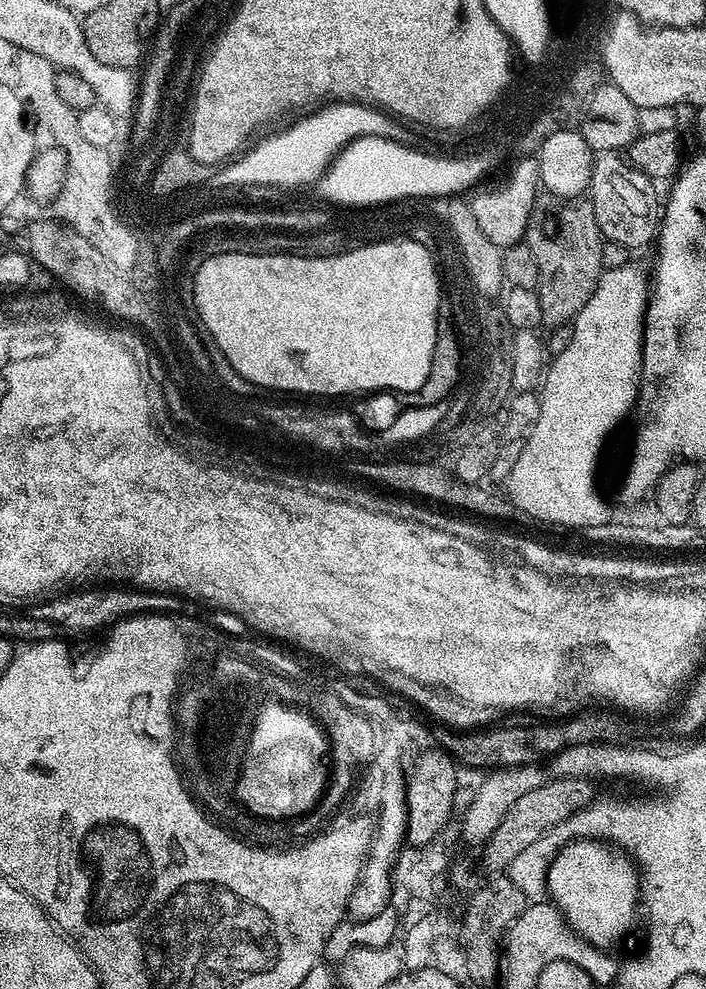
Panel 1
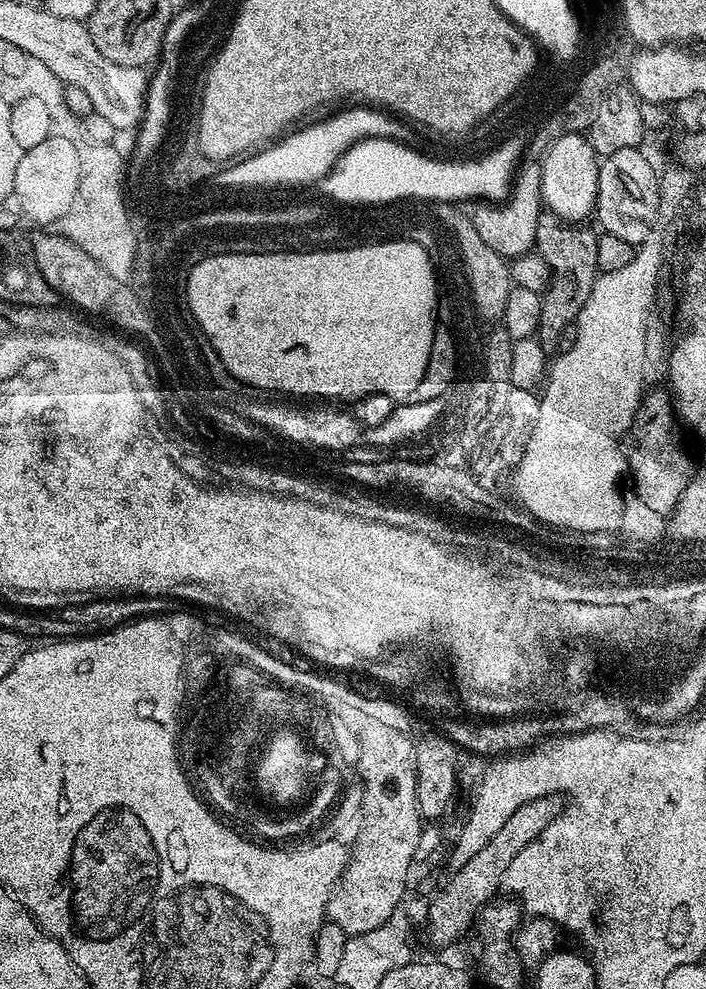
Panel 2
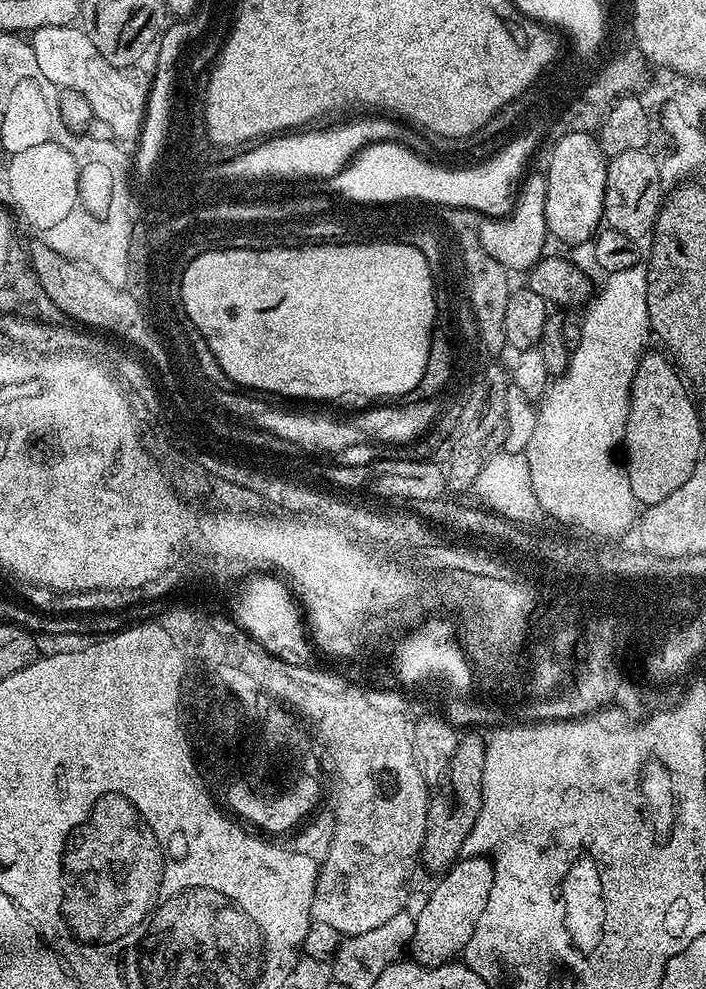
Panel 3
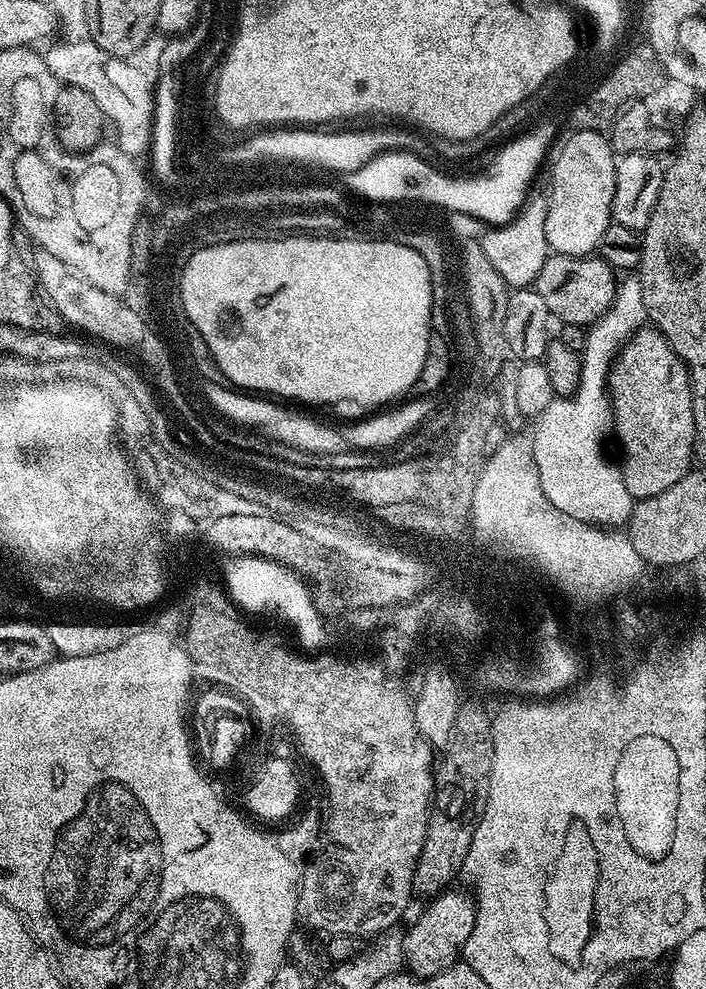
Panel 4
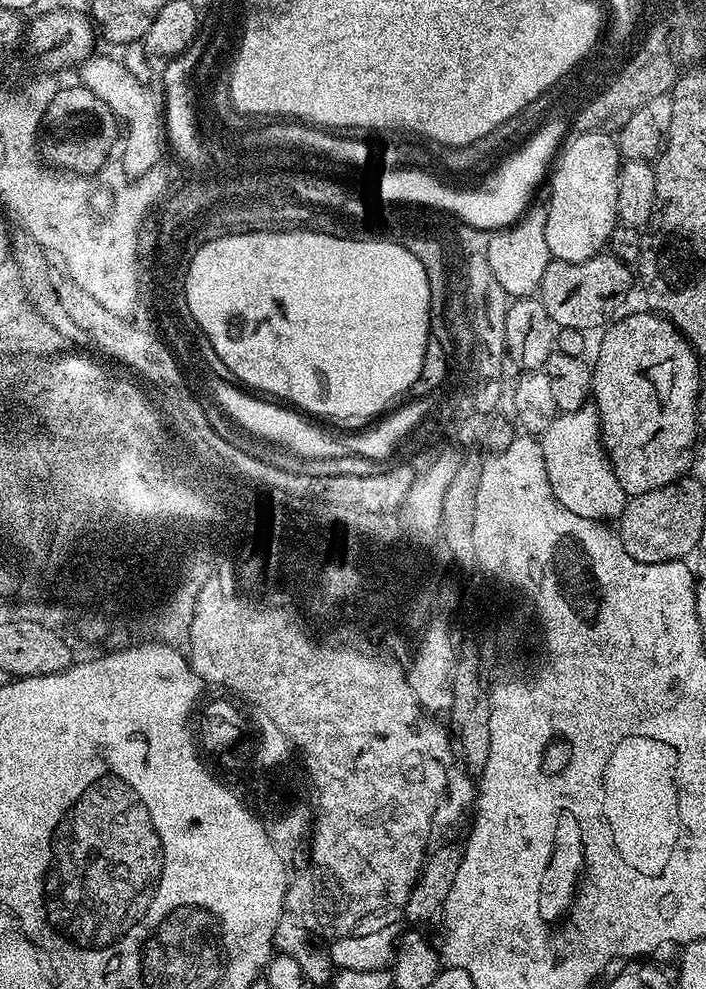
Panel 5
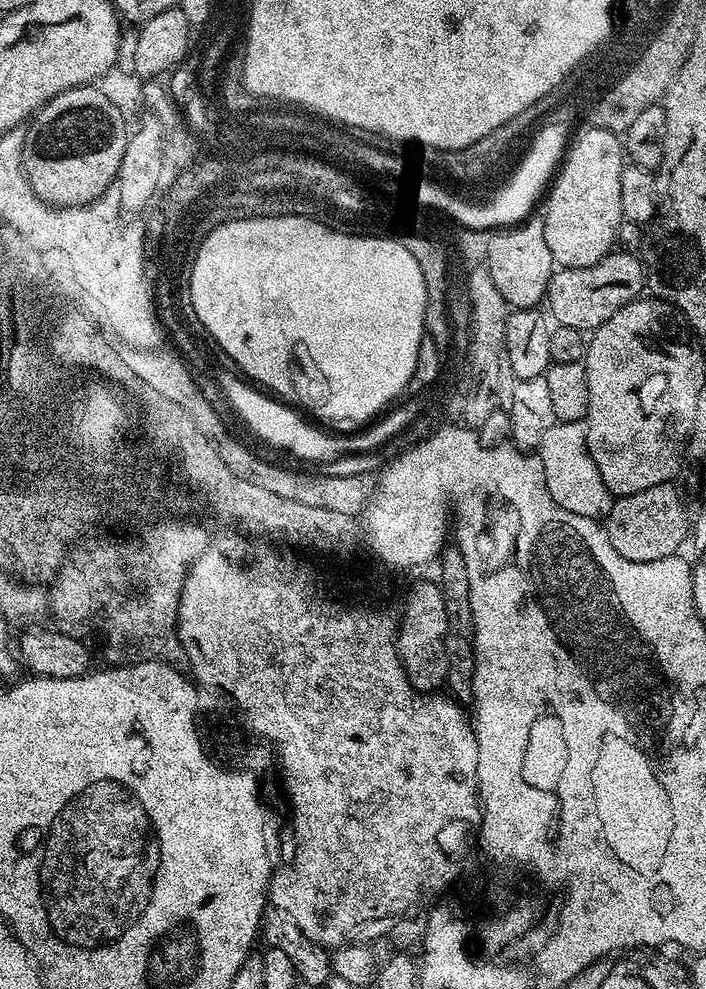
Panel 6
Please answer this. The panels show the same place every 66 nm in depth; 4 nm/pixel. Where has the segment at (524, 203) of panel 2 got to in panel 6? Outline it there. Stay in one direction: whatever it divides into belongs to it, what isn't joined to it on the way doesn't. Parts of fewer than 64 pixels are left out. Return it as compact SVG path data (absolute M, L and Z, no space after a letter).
M528 218L507 230L500 230L488 244L488 268L498 294L513 309L536 308L547 297L548 283L554 271L550 249L543 237L543 219Z

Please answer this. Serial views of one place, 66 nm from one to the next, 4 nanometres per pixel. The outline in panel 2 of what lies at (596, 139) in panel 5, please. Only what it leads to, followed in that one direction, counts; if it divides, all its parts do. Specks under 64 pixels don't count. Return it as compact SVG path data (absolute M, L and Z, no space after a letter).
M569 135L558 139L551 147L542 168L542 198L544 208L558 217L567 220L568 223L581 223L586 216L593 215L596 206L596 195L598 194L598 180L601 157L590 146L587 135Z

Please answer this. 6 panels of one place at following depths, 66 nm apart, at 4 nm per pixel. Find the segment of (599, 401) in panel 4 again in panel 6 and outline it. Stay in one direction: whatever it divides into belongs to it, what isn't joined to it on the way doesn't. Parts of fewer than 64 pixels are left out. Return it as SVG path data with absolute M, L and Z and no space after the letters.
M580 422L553 424L547 431L543 444L546 455L542 458L542 470L546 474L546 486L554 502L558 502L558 506L570 510L570 514L582 514L591 520L600 520L607 517L614 497L606 482L602 482L602 474L598 474L598 466L594 466L590 458L584 430L585 425Z

